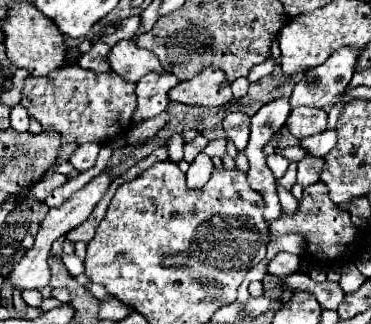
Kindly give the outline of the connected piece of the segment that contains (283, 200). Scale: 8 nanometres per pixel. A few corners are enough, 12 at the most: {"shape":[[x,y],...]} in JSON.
{"shape":[[284,186],[278,188],[284,212],[298,208],[298,200]]}

